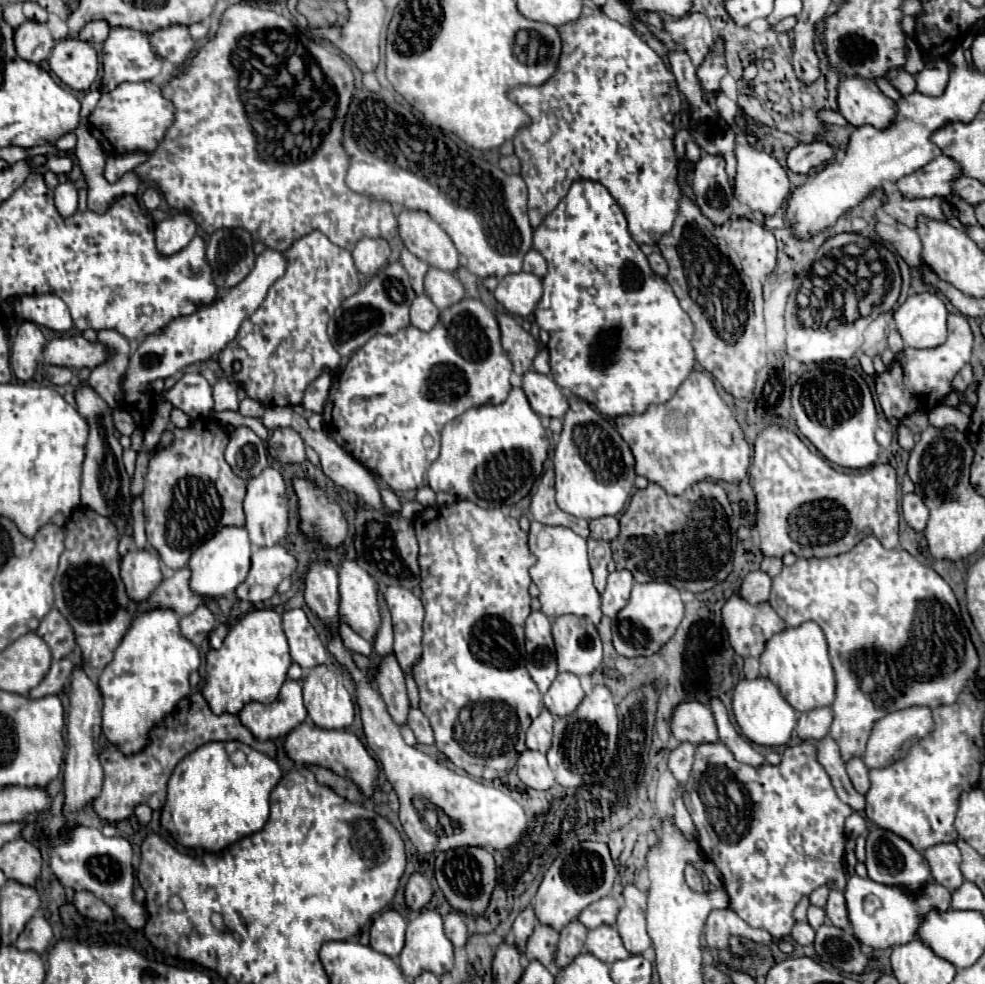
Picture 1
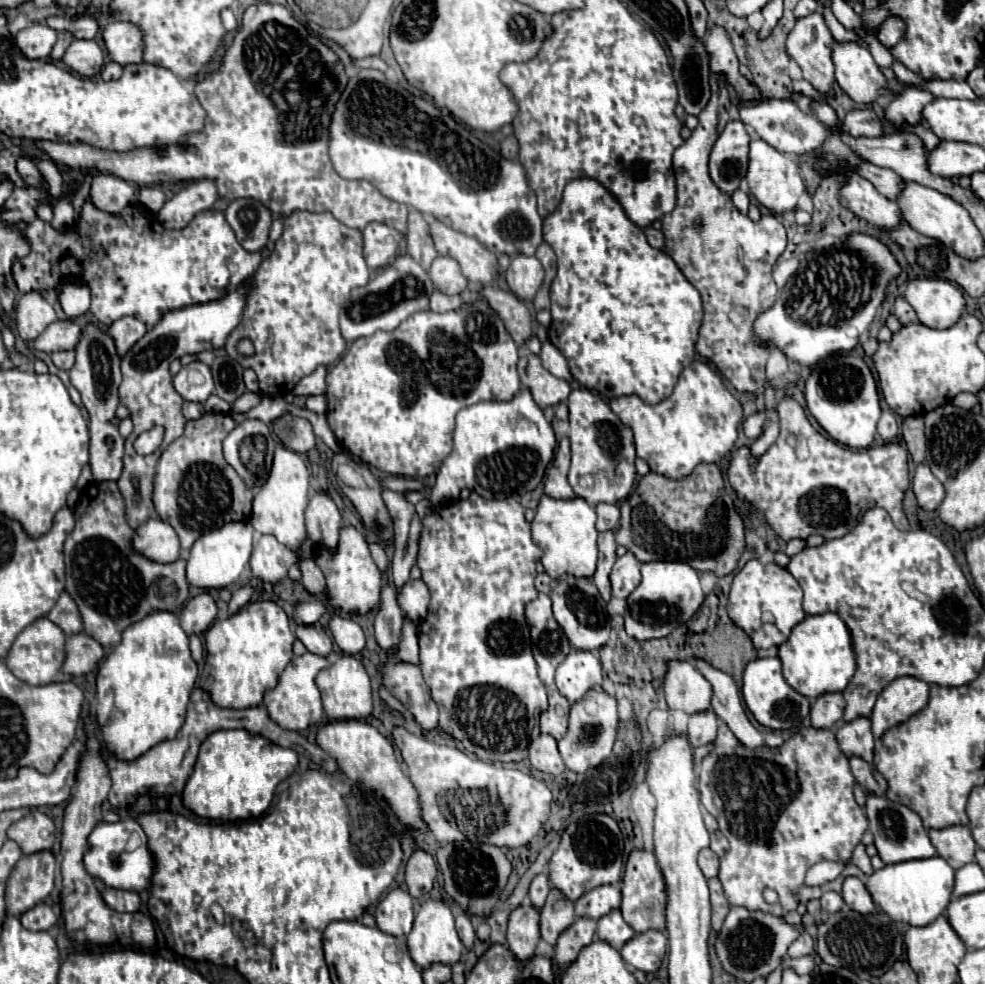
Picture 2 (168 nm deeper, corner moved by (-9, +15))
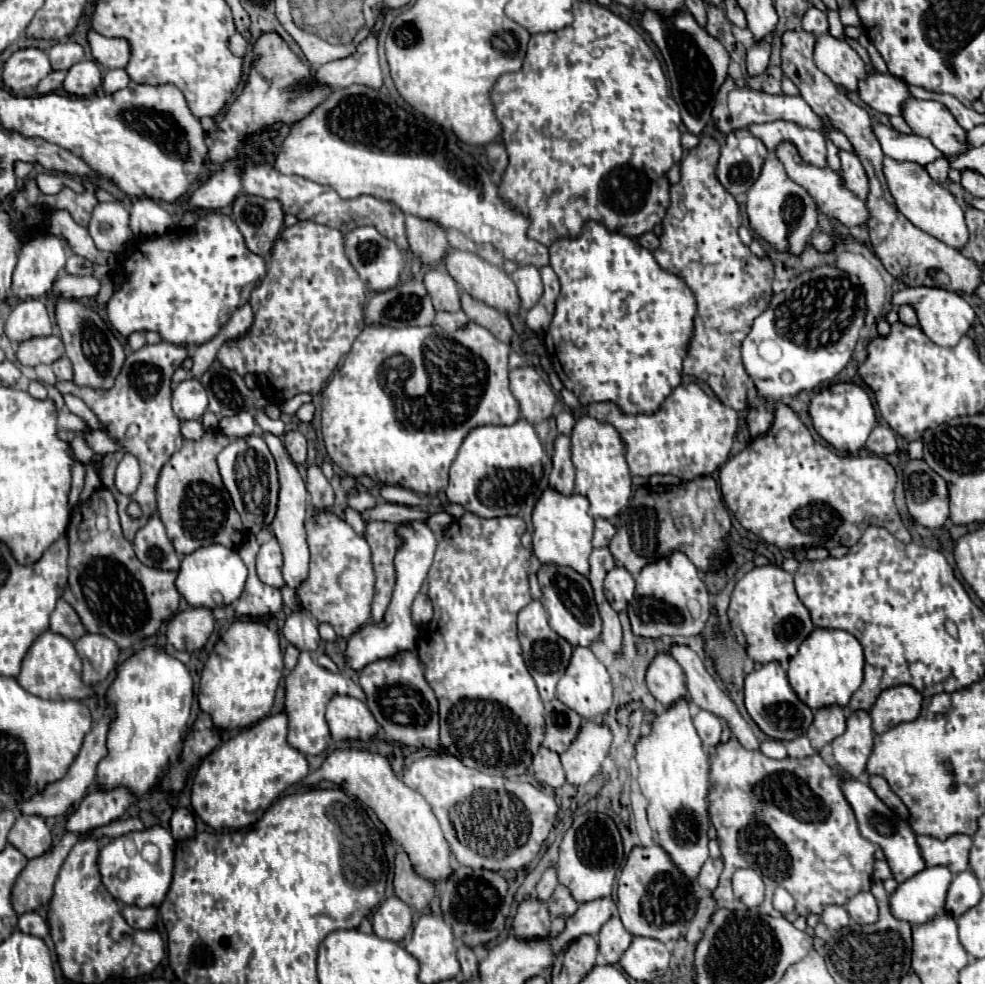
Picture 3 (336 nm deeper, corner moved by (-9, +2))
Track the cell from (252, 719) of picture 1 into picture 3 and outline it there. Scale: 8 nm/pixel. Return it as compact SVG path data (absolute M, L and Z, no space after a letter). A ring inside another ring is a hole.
M300 651L298 665L288 673L286 677L286 701L284 701L284 711L288 715L288 743L302 751L304 755L320 755L322 751L328 749L330 745L330 729L324 719L326 705L334 695L350 695L360 701L366 699L364 691L360 689L358 683L354 683L350 677L330 673L324 667L320 667L310 651Z

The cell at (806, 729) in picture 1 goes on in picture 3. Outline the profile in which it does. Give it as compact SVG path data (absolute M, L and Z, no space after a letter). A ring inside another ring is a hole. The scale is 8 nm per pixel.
M838 705L822 707L814 711L814 721L808 729L808 739L814 749L820 749L826 743L832 743L838 735L842 735L844 729L846 729L844 709Z

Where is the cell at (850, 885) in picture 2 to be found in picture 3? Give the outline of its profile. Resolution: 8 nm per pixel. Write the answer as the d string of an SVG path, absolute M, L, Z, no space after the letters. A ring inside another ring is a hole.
M858 893L844 907L848 915L860 925L878 921L878 901L874 899L872 893Z

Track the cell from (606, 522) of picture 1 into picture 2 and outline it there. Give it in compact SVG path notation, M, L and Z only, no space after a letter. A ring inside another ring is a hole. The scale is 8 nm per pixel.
M598 504L596 514L598 514L598 522L596 522L598 532L614 530L620 520L620 508L616 504Z

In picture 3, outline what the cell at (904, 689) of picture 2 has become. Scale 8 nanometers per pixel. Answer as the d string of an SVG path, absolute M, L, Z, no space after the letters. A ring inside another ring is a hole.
M896 685L884 689L874 707L870 709L872 729L876 733L886 733L890 727L906 721L914 721L922 707L922 695L910 685Z

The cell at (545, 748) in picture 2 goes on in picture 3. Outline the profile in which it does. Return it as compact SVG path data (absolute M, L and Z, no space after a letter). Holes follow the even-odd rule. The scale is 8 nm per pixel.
M540 747L538 753L534 755L534 761L532 761L532 767L534 767L534 775L536 779L542 783L542 785L548 785L552 789L558 789L566 783L564 779L564 769L560 765L560 759L558 759L558 753L546 749L546 747Z

